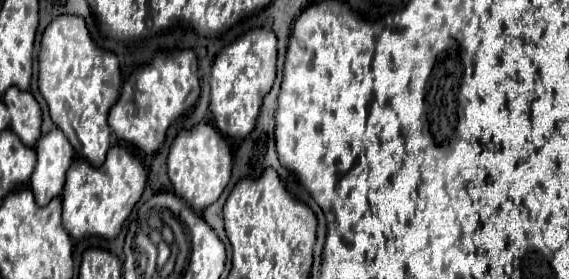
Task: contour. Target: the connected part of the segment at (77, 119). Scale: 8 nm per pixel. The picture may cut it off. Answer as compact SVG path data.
M57 16L47 26L39 52L39 90L49 106L51 120L67 136L77 156L95 166L103 164L113 144L107 116L121 92L121 72L117 56L91 40L81 16Z

